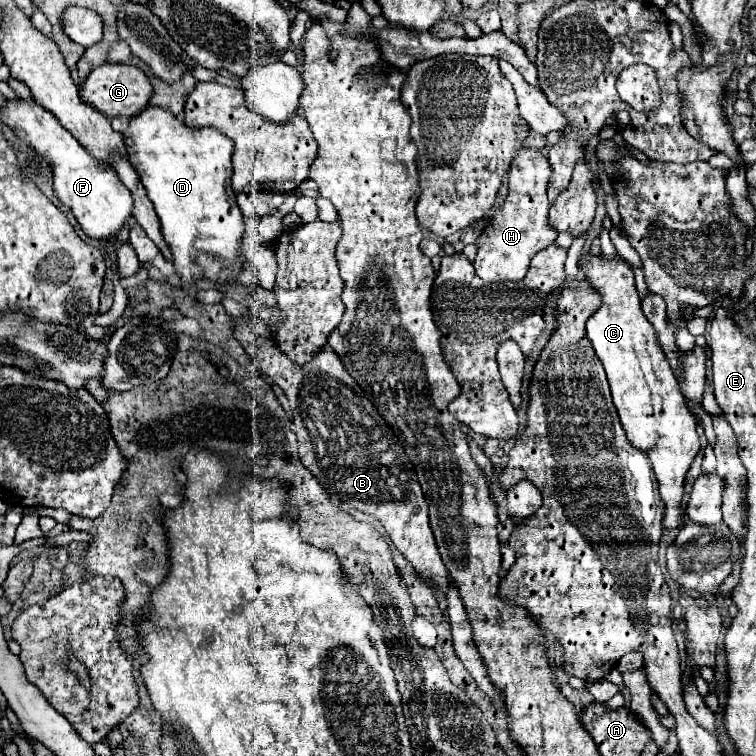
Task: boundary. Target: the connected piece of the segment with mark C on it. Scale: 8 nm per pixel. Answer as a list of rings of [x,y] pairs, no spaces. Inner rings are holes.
[[[587,256],[585,276],[599,288],[603,304],[591,320],[587,320],[587,336],[605,366],[607,380],[611,386],[613,404],[627,432],[627,440],[633,448],[645,452],[651,460],[659,496],[665,504],[663,530],[677,530],[683,526],[683,496],[685,496],[685,476],[691,468],[693,458],[701,450],[701,440],[697,434],[697,420],[687,410],[681,388],[657,346],[655,330],[651,322],[643,316],[641,298],[635,288],[633,270],[621,260],[607,260],[605,256]]]

